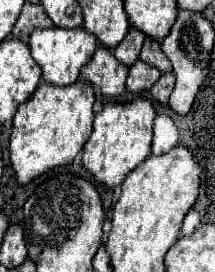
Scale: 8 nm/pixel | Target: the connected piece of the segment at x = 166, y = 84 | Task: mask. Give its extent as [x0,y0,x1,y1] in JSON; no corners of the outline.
[149,70,175,104]

